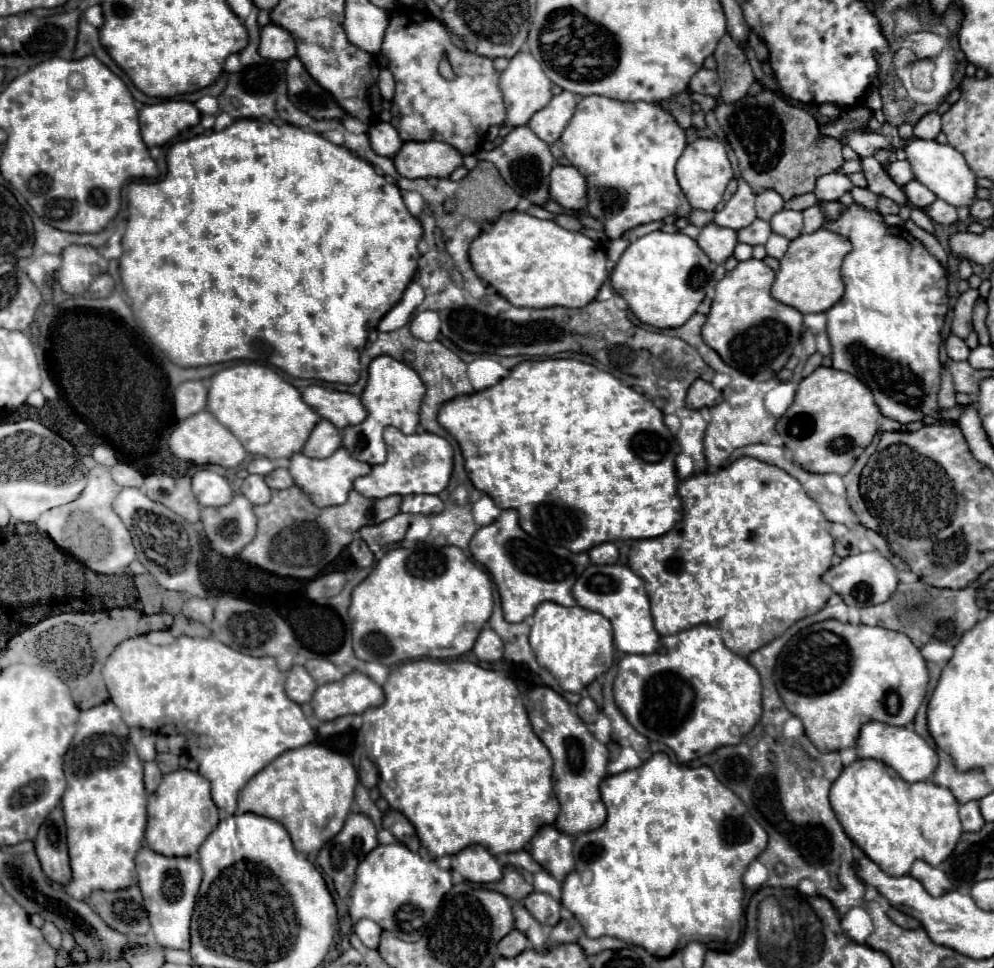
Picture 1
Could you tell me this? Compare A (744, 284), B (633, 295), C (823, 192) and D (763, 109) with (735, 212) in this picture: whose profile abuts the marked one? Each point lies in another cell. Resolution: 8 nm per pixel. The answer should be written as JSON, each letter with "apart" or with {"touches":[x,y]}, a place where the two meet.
{"A":"apart","B":"apart","C":"apart","D":{"touches":[747,183]}}

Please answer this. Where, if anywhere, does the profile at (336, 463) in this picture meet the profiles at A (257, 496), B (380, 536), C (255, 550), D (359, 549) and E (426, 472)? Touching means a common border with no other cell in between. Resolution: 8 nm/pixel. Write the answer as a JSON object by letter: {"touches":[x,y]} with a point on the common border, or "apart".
{"A":"apart","B":"apart","C":{"touches":[315,503]},"D":"apart","E":{"touches":[360,476]}}

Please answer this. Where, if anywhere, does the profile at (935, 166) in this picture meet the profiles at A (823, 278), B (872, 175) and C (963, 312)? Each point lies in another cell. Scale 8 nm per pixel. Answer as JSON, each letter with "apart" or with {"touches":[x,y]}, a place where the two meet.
{"A":"apart","B":"apart","C":"apart"}

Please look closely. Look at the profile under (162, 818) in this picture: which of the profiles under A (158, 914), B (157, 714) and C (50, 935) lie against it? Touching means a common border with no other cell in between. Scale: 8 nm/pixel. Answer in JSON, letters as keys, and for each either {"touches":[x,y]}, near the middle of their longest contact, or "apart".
{"A":{"touches":[167,855]},"B":{"touches":[210,791]},"C":"apart"}

